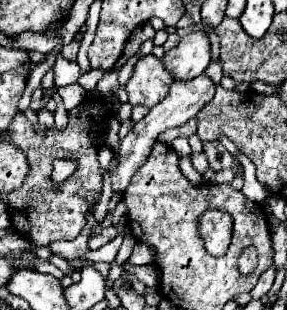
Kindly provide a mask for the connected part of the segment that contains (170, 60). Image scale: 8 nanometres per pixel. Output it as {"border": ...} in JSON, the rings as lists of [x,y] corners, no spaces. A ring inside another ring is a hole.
{"border":[[[190,33],[190,35],[182,37],[174,49],[164,53],[162,63],[164,63],[166,71],[174,77],[174,81],[190,81],[190,79],[198,77],[200,73],[204,73],[210,59],[212,59],[210,57],[210,39],[204,33]]]}

